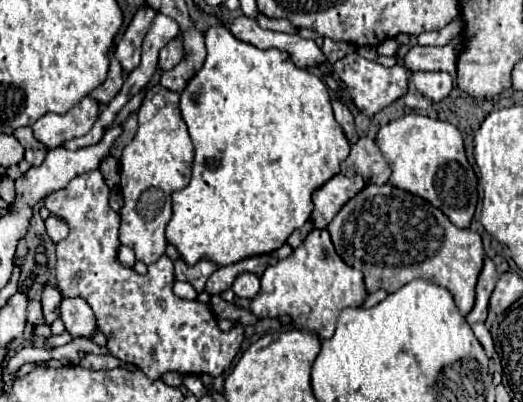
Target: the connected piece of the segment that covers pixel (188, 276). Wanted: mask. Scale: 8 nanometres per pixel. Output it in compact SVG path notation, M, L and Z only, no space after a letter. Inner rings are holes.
M183 259L175 261L175 279L191 283L195 287L195 291L203 291L205 281L209 279L209 275L213 271L217 271L217 263L213 263L209 259L201 259L195 265L187 265Z

